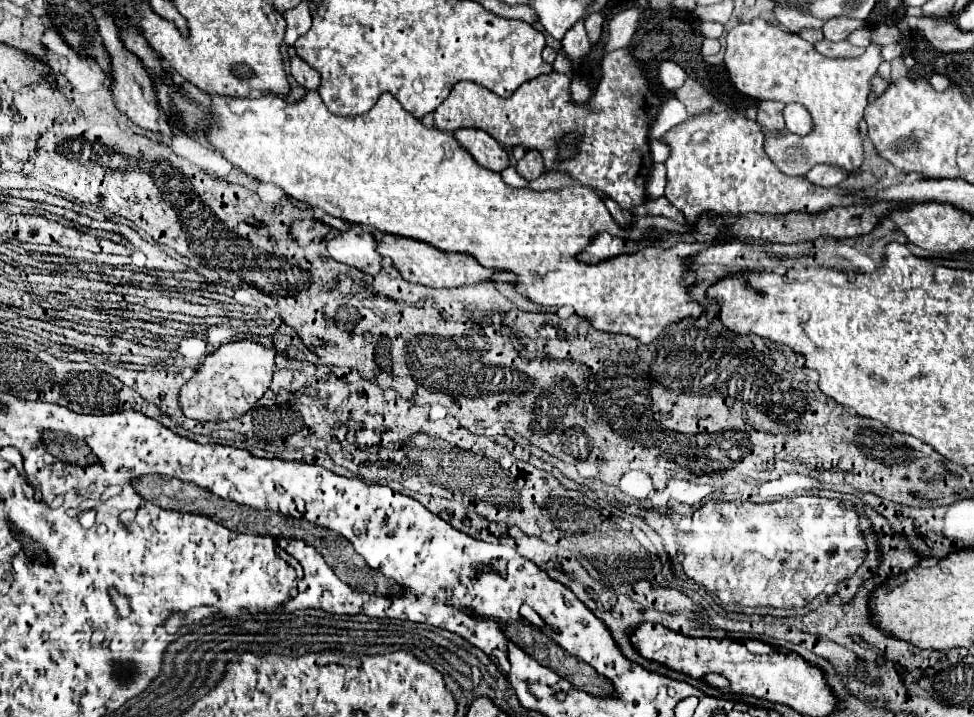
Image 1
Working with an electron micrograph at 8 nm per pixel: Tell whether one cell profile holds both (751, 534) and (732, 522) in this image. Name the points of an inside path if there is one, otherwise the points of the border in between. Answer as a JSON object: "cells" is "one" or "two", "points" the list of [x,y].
{"cells":"one","points":[[749,536]]}

